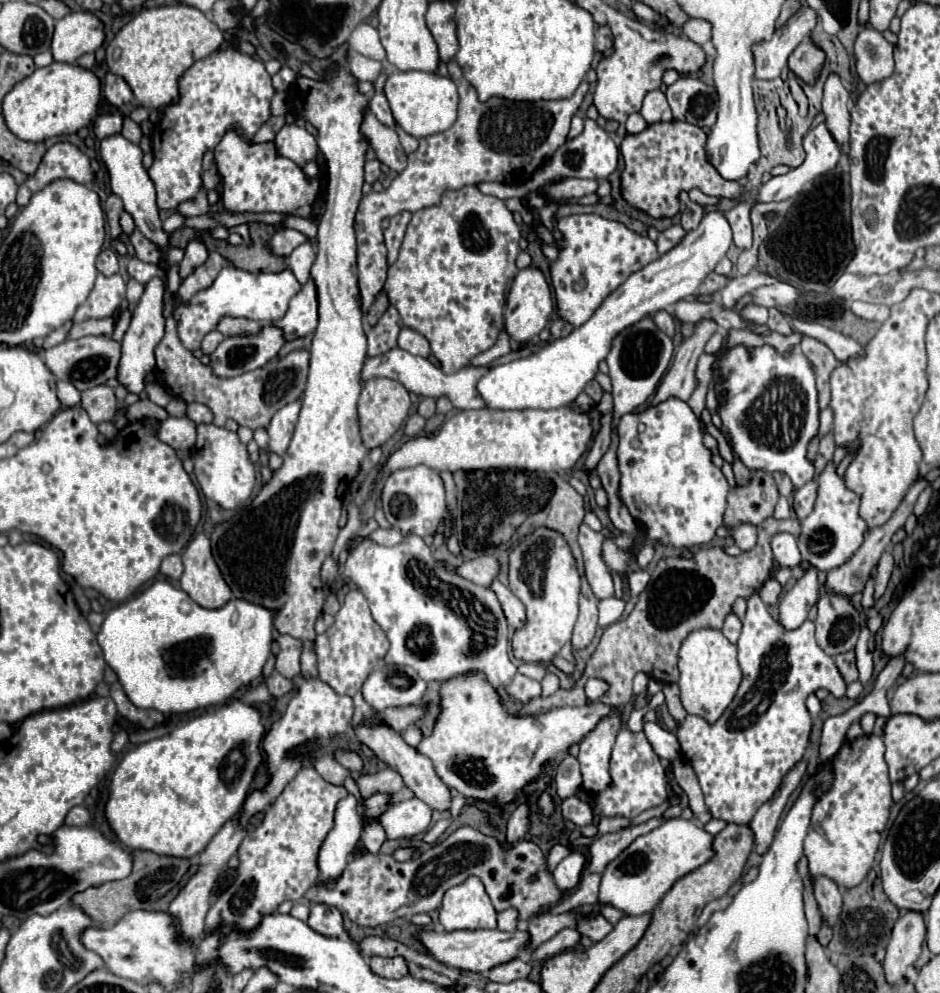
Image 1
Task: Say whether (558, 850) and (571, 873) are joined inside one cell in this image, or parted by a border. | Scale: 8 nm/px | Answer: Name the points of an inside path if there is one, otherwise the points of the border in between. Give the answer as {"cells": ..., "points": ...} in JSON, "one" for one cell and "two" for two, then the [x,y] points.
{"cells":"two","points":[[552,872],[555,870],[555,867],[563,859],[565,859],[565,857],[568,857],[574,851]]}

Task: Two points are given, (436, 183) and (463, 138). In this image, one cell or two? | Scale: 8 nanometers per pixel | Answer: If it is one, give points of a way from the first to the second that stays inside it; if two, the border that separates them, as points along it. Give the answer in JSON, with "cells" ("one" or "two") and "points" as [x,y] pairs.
{"cells":"one","points":[[439,176],[453,170],[473,140]]}

